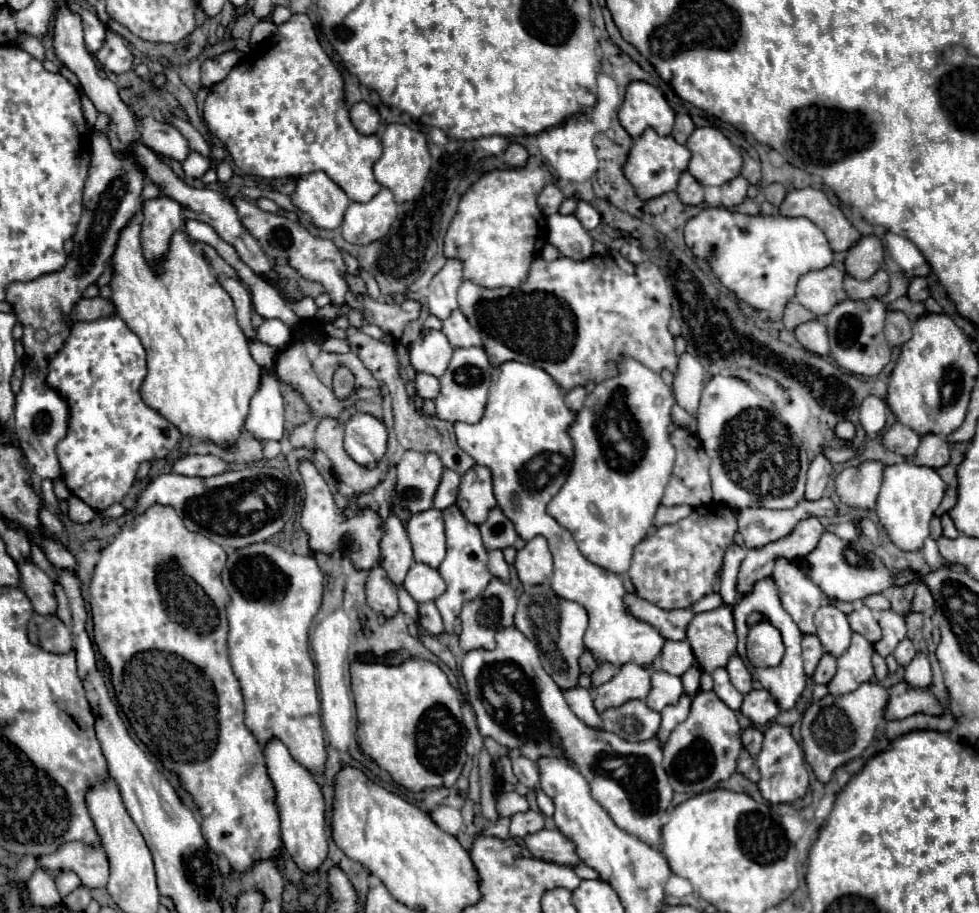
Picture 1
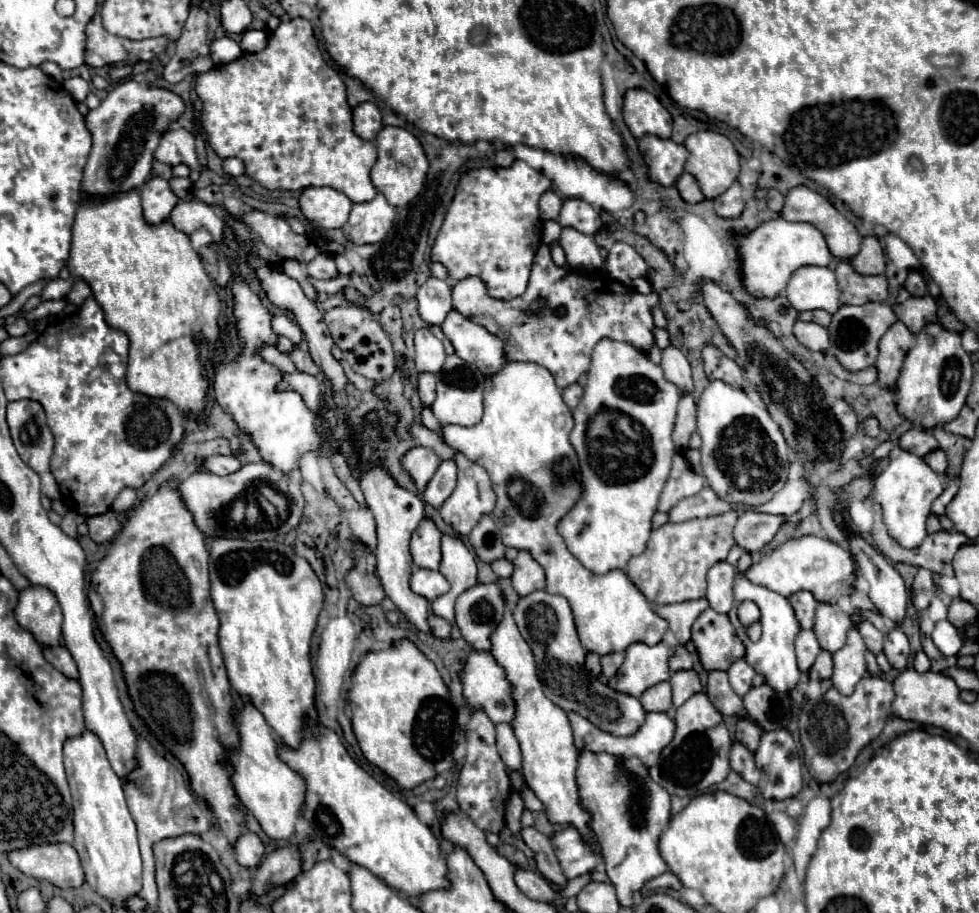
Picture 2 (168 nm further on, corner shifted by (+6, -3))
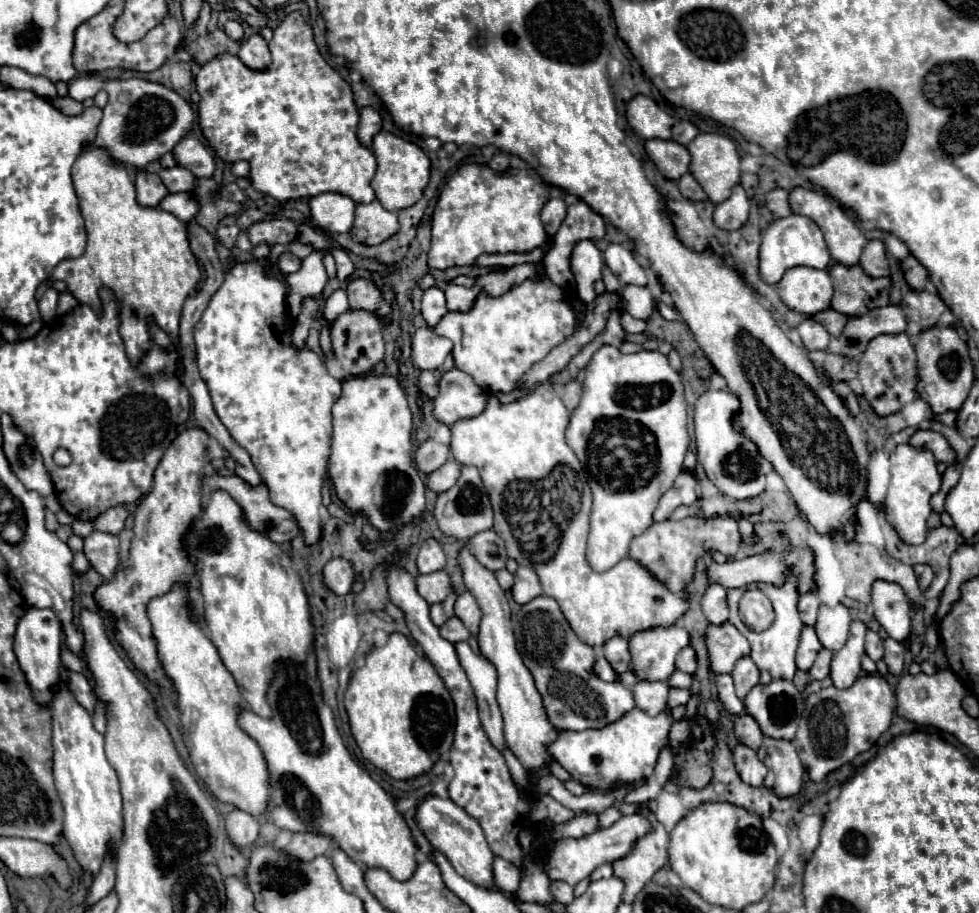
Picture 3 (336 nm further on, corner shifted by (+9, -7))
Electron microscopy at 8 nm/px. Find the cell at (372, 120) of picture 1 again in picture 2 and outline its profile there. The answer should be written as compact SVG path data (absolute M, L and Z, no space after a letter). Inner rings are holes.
M361 103L353 109L353 125L355 125L355 133L365 139L365 141L373 141L375 135L381 131L383 123L381 123L381 113L373 103Z

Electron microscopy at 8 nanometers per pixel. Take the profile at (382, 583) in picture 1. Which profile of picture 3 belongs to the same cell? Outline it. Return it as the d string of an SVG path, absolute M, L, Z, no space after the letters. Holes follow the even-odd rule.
M332 559L324 567L324 583L336 593L336 595L348 595L352 593L354 585L354 569L346 559Z

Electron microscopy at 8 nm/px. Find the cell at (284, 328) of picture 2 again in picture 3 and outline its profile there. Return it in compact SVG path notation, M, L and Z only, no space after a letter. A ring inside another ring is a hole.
M312 251L306 259L302 259L302 267L296 273L282 275L284 281L290 285L290 293L286 297L288 301L288 315L296 319L302 311L302 303L308 297L318 297L328 281L326 269L324 269L324 255L328 251Z

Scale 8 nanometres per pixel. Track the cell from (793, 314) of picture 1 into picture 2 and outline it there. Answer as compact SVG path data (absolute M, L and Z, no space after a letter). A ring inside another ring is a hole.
M821 309L803 311L803 313L799 313L799 319L801 319L801 321L813 321L813 323L819 323L819 325L823 325L823 327L829 327L829 323L831 323L831 313L821 311Z

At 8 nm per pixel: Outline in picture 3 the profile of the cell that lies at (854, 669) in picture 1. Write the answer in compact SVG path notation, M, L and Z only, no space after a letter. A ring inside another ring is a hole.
M854 621L850 627L850 637L846 645L834 653L832 657L832 671L830 677L834 681L834 687L838 689L850 689L860 675L860 659L864 655L864 633L866 627L862 621Z

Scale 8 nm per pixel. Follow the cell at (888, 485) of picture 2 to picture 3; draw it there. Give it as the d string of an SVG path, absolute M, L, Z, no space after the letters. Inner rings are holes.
M898 445L890 453L890 463L892 463L890 489L882 503L886 521L892 525L892 529L896 529L896 533L900 533L902 541L908 541L908 545L920 545L920 543L924 543L924 537L928 535L926 519L932 513L930 497L934 493L938 493L938 489L940 489L940 473L936 471L936 459L926 449Z

